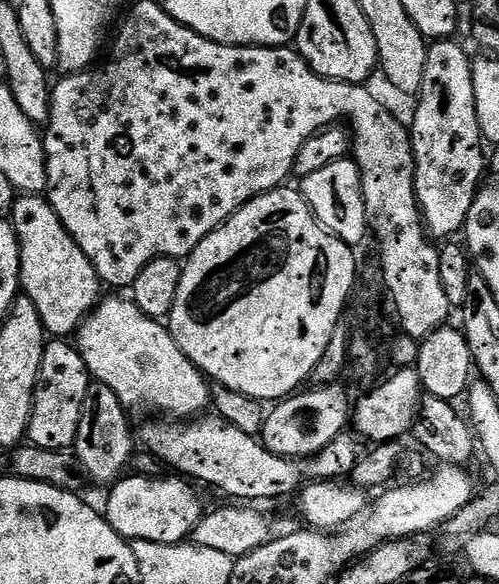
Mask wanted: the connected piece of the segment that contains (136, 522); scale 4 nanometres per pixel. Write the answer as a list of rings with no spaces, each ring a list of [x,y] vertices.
[[[134,474],[119,478],[109,487],[110,495],[106,498],[104,509],[106,523],[122,538],[134,542],[155,542],[169,546],[185,543],[203,516],[202,498],[185,477],[166,477],[146,478],[143,474]]]

